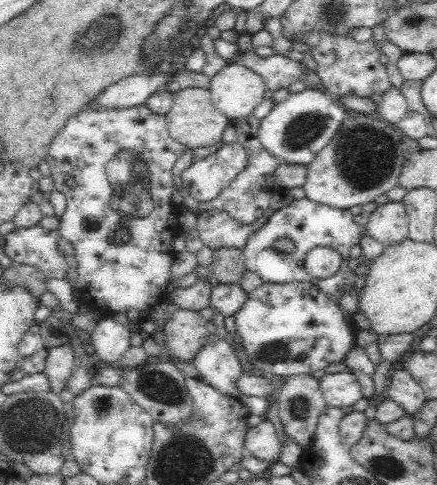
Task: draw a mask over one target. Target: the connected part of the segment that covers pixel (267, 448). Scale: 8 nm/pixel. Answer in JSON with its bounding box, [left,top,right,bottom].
[244,417,281,462]

